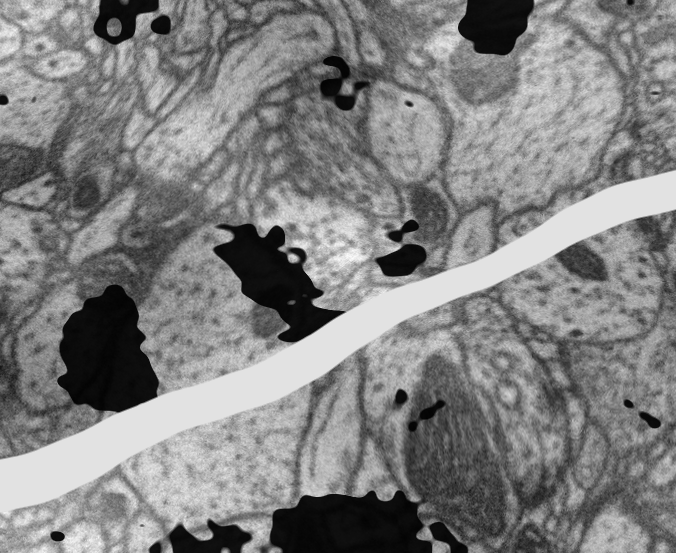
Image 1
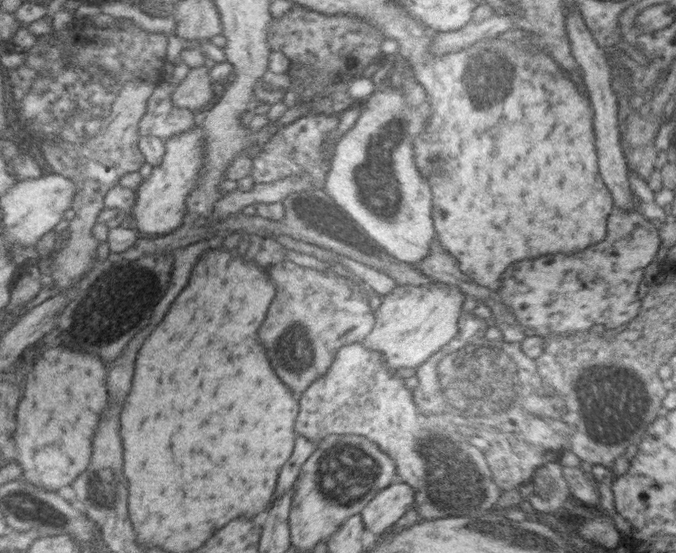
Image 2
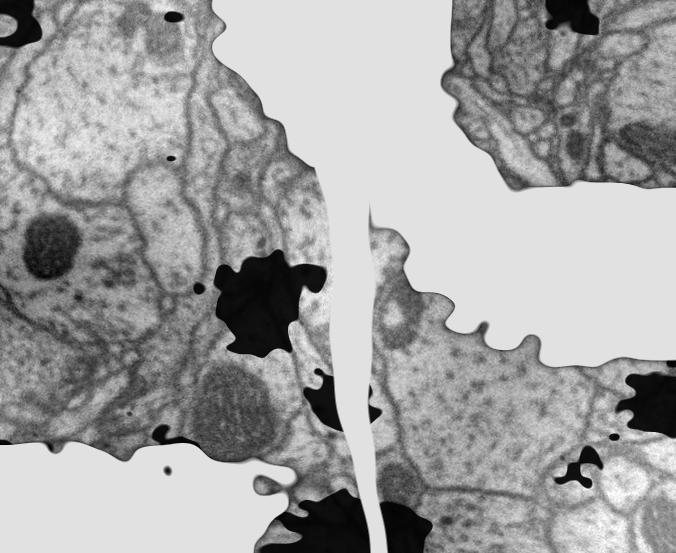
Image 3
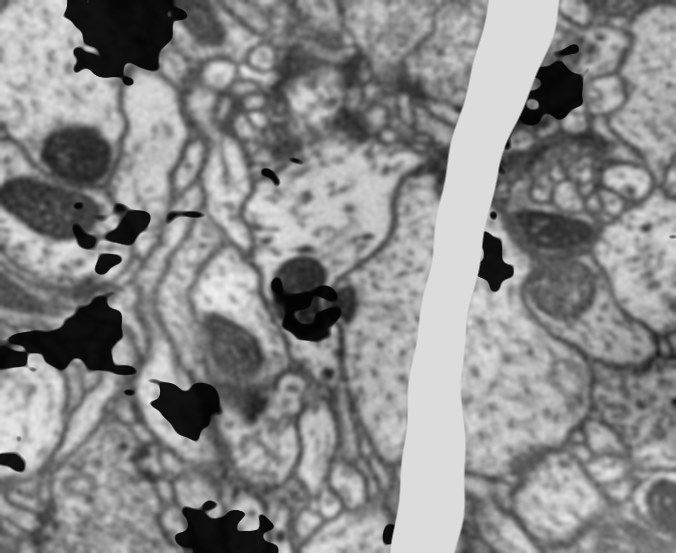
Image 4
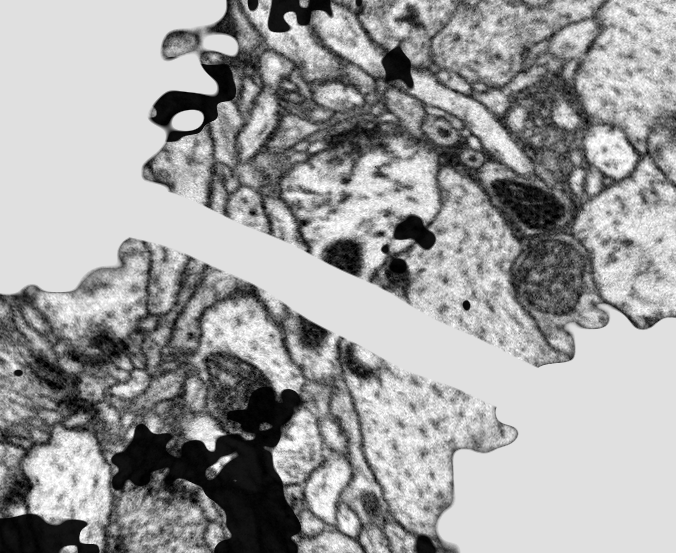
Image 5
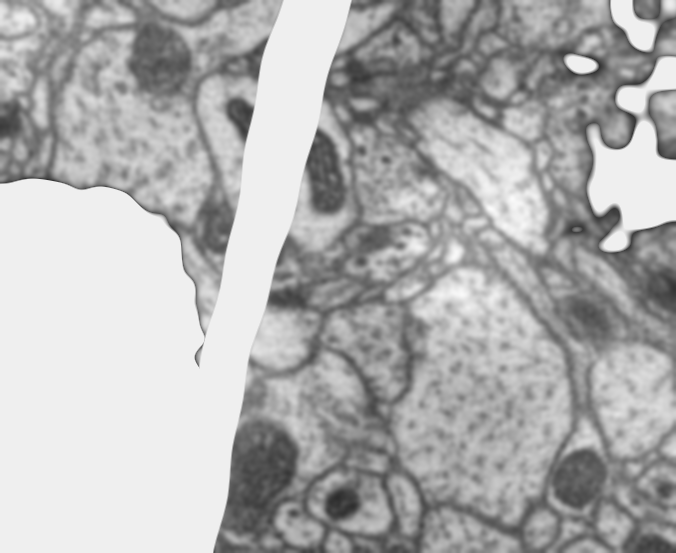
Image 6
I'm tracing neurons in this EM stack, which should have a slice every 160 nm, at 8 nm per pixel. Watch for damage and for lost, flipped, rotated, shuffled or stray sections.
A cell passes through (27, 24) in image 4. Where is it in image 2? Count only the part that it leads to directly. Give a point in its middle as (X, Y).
(511, 154)

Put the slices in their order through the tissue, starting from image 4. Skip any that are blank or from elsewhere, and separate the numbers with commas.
4, 5, 3, 1, 6, 2

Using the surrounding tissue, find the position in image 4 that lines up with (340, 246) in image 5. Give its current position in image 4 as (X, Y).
(301, 267)

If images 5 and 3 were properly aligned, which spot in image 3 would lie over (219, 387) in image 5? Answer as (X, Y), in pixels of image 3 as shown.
(213, 385)

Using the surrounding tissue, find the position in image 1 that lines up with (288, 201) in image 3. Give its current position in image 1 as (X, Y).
(377, 209)

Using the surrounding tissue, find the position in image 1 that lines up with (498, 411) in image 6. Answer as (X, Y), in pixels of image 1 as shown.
(201, 434)

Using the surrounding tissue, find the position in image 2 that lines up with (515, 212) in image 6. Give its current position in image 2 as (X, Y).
(179, 184)

